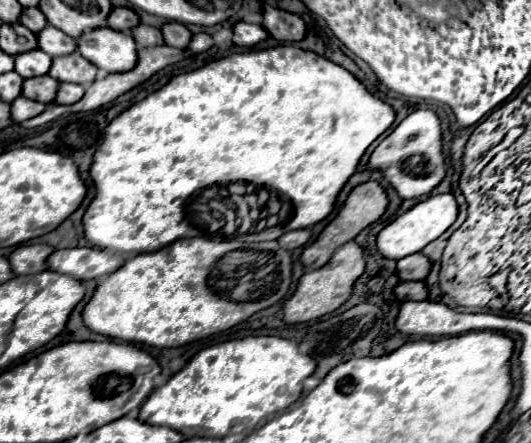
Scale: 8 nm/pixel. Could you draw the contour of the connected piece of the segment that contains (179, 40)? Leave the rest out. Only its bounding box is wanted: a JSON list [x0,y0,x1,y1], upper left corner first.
[161,22,193,48]

